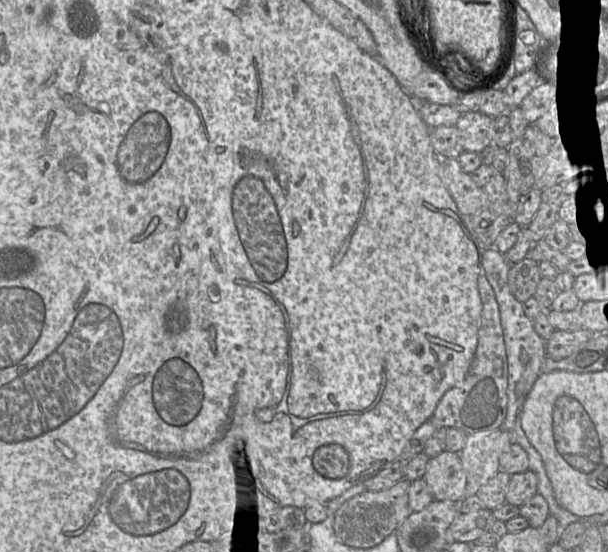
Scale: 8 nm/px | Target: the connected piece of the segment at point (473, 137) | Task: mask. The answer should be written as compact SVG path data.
M479 110L462 114L456 127L460 132L464 151L480 153L487 146L493 144L495 118Z

